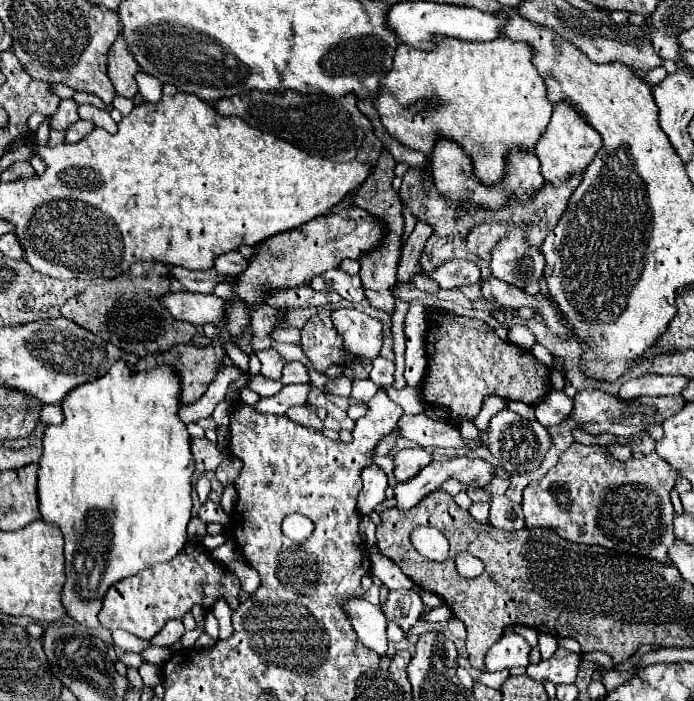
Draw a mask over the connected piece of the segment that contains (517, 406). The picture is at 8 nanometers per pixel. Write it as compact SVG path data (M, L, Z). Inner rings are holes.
M508 402L506 410L516 410L516 414L520 414L522 418L534 418L534 406L528 406L522 402Z

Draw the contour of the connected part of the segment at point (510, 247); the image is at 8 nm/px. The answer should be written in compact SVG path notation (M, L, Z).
M510 232L492 248L492 274L516 288L526 288L530 282L540 282L546 268L546 258L540 250L534 254L520 234Z

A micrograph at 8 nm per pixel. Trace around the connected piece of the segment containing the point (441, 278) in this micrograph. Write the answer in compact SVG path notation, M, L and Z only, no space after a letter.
M448 260L442 266L424 272L426 278L436 280L442 288L458 288L480 280L480 270L470 260Z

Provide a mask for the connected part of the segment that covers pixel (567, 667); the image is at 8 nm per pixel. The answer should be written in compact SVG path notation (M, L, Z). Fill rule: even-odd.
M558 648L552 658L540 660L538 664L530 664L526 668L526 674L532 680L548 680L552 684L572 684L578 676L582 664L582 654Z

